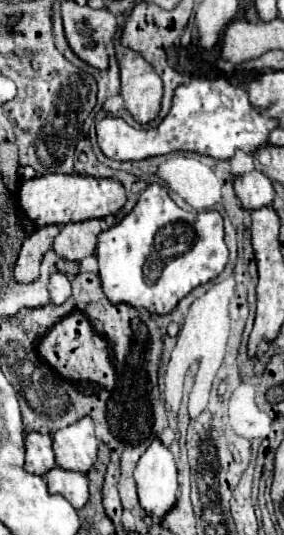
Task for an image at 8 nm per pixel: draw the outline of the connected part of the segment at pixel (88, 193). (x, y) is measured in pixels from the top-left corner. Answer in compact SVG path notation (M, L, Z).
M43 175L29 179L19 189L22 209L39 227L45 225L67 225L73 221L85 221L93 217L115 215L125 205L125 189L115 179L95 179L83 175Z

